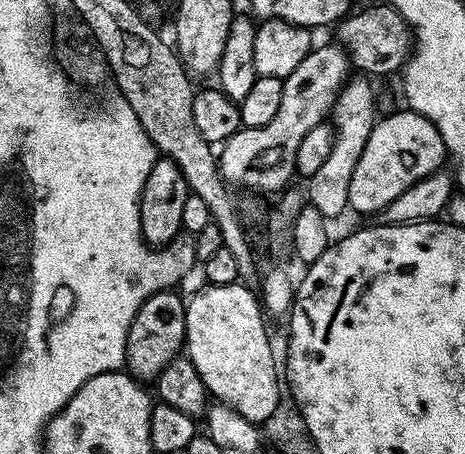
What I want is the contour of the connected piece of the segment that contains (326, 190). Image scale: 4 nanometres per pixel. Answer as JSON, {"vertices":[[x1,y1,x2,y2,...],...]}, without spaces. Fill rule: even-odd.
{"vertices":[[349,79,340,89,330,111,330,123,334,129,330,154,326,157,326,162,322,162,321,168,306,180,307,203,312,204,314,210,318,210,318,214,325,218,340,216,349,211,350,178,354,178,354,166,358,166,358,158,362,158,366,138,370,138,370,130,378,116,376,96,367,84,369,81,364,80]]}

